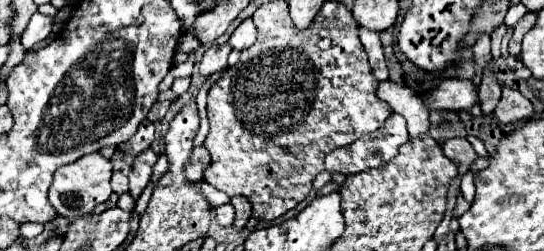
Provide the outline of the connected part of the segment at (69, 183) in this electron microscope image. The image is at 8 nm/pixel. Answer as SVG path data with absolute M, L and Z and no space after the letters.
M101 153L83 155L75 163L63 165L63 167L59 167L59 171L55 171L53 185L49 189L49 201L55 207L55 211L69 221L83 217L83 215L89 215L95 205L105 203L111 197L111 193L113 193L111 183L109 183L111 173L113 173L111 161L105 159Z

